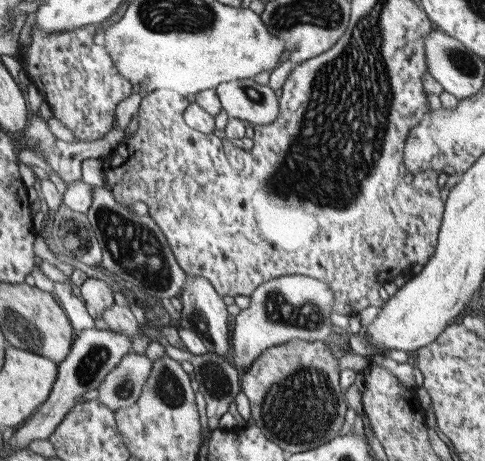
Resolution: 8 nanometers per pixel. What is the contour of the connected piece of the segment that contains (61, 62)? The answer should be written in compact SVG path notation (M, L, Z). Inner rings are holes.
M96 24L58 33L48 33L33 26L32 41L27 49L27 76L31 80L34 94L46 100L54 117L72 131L77 141L94 141L108 133L113 128L116 105L130 97L134 89L132 82L118 73L105 45L97 45L93 40L96 33L100 33L100 25Z

